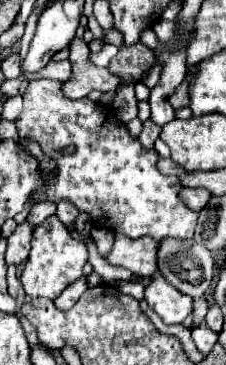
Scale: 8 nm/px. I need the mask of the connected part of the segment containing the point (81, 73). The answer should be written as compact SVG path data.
M74 39L70 43L70 57L72 61L72 77L62 85L62 91L70 99L82 99L92 89L98 91L116 91L120 85L120 79L110 73L108 69L100 69L94 65L88 65L88 45L84 39Z

